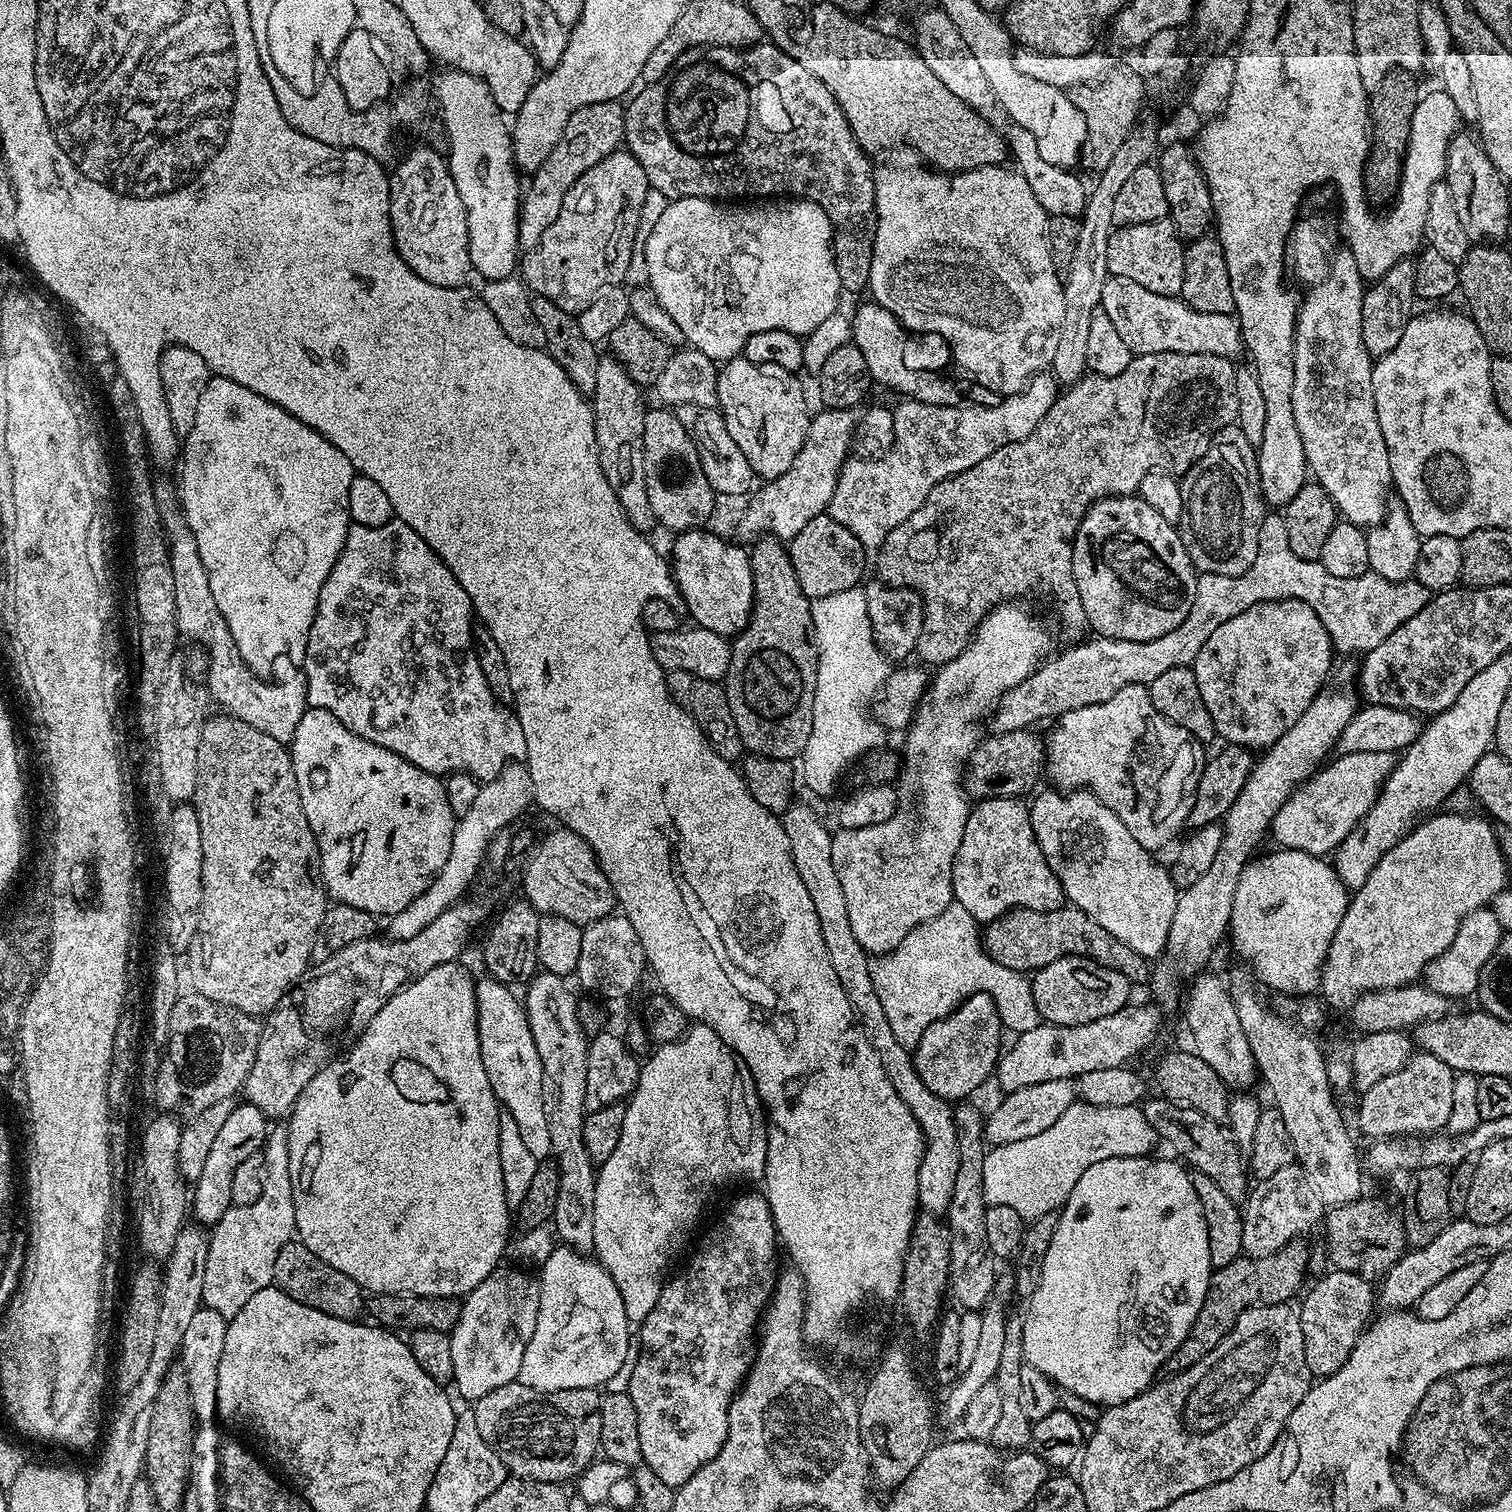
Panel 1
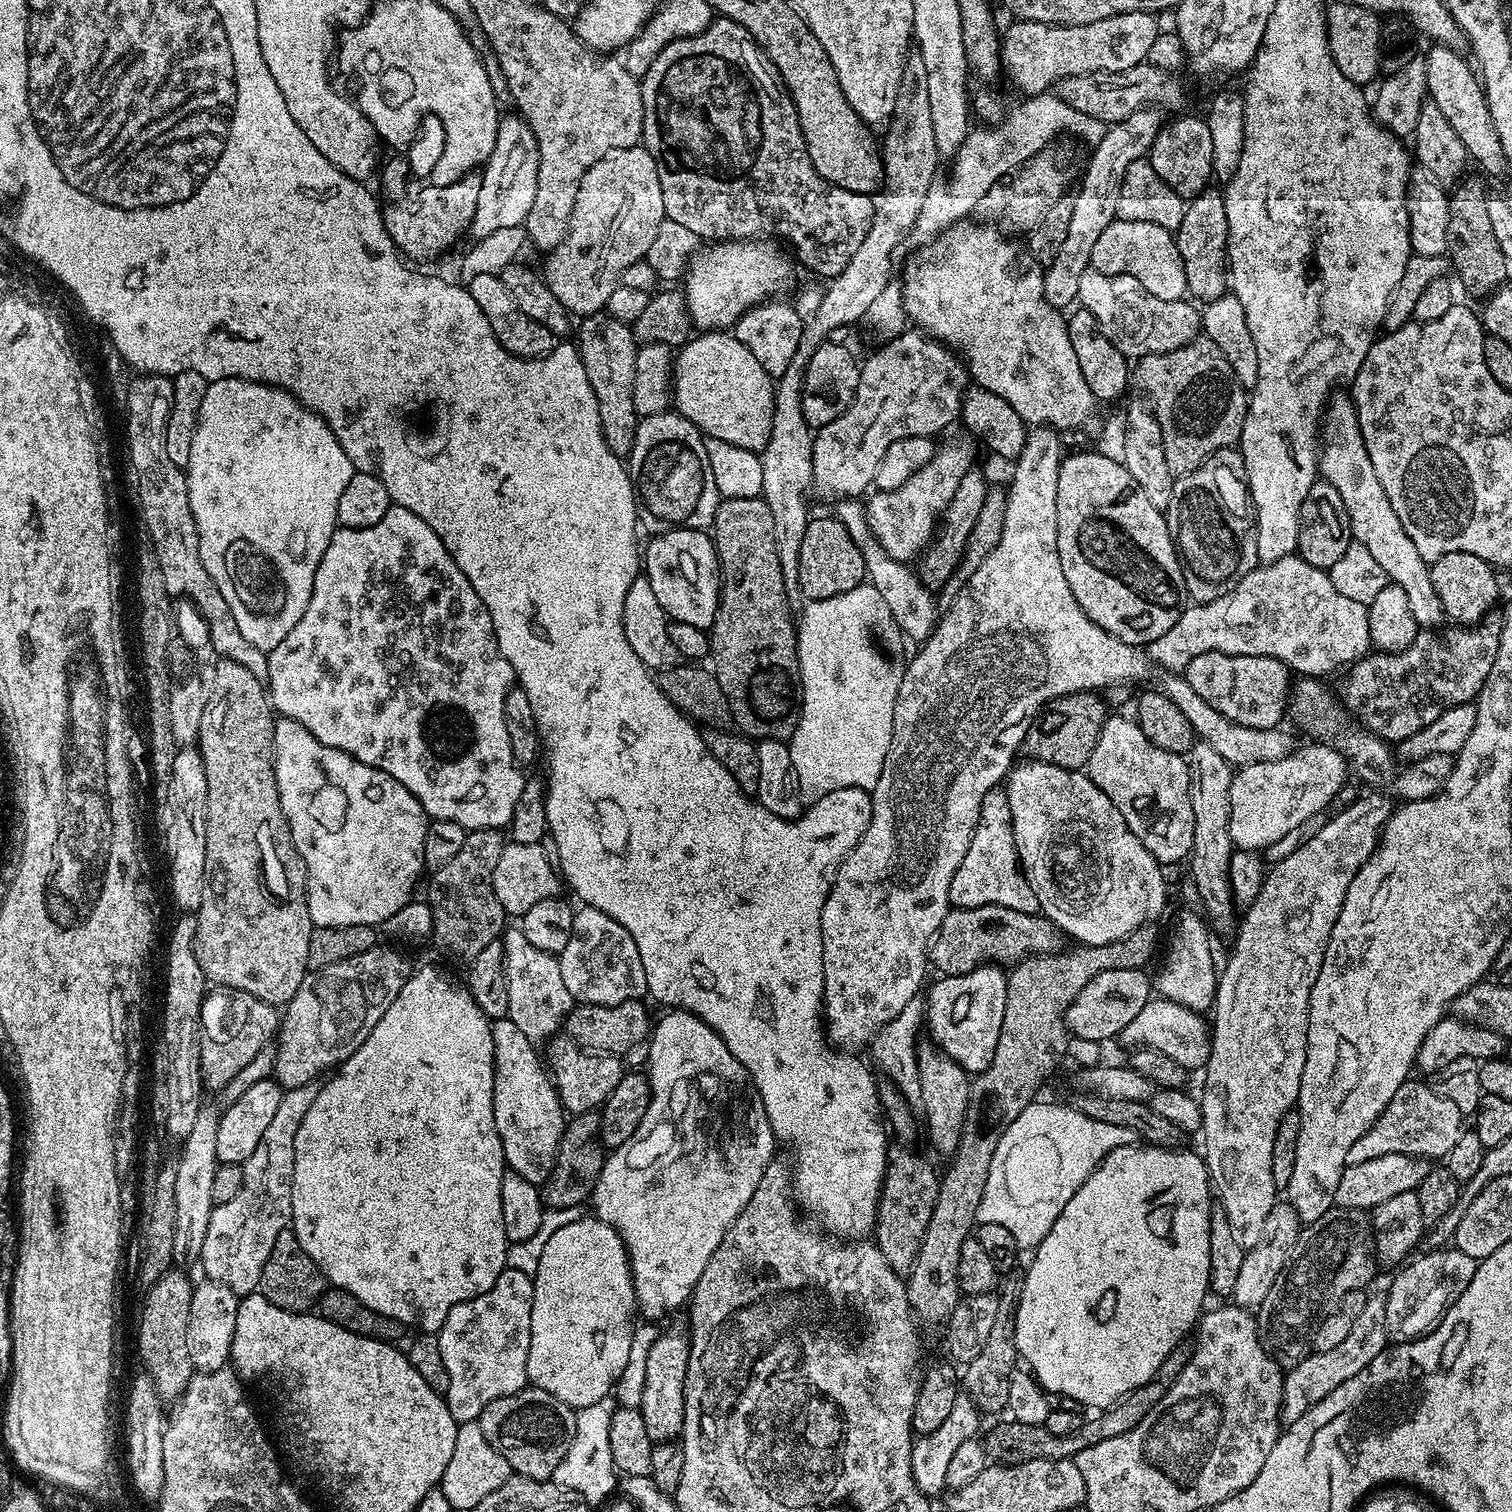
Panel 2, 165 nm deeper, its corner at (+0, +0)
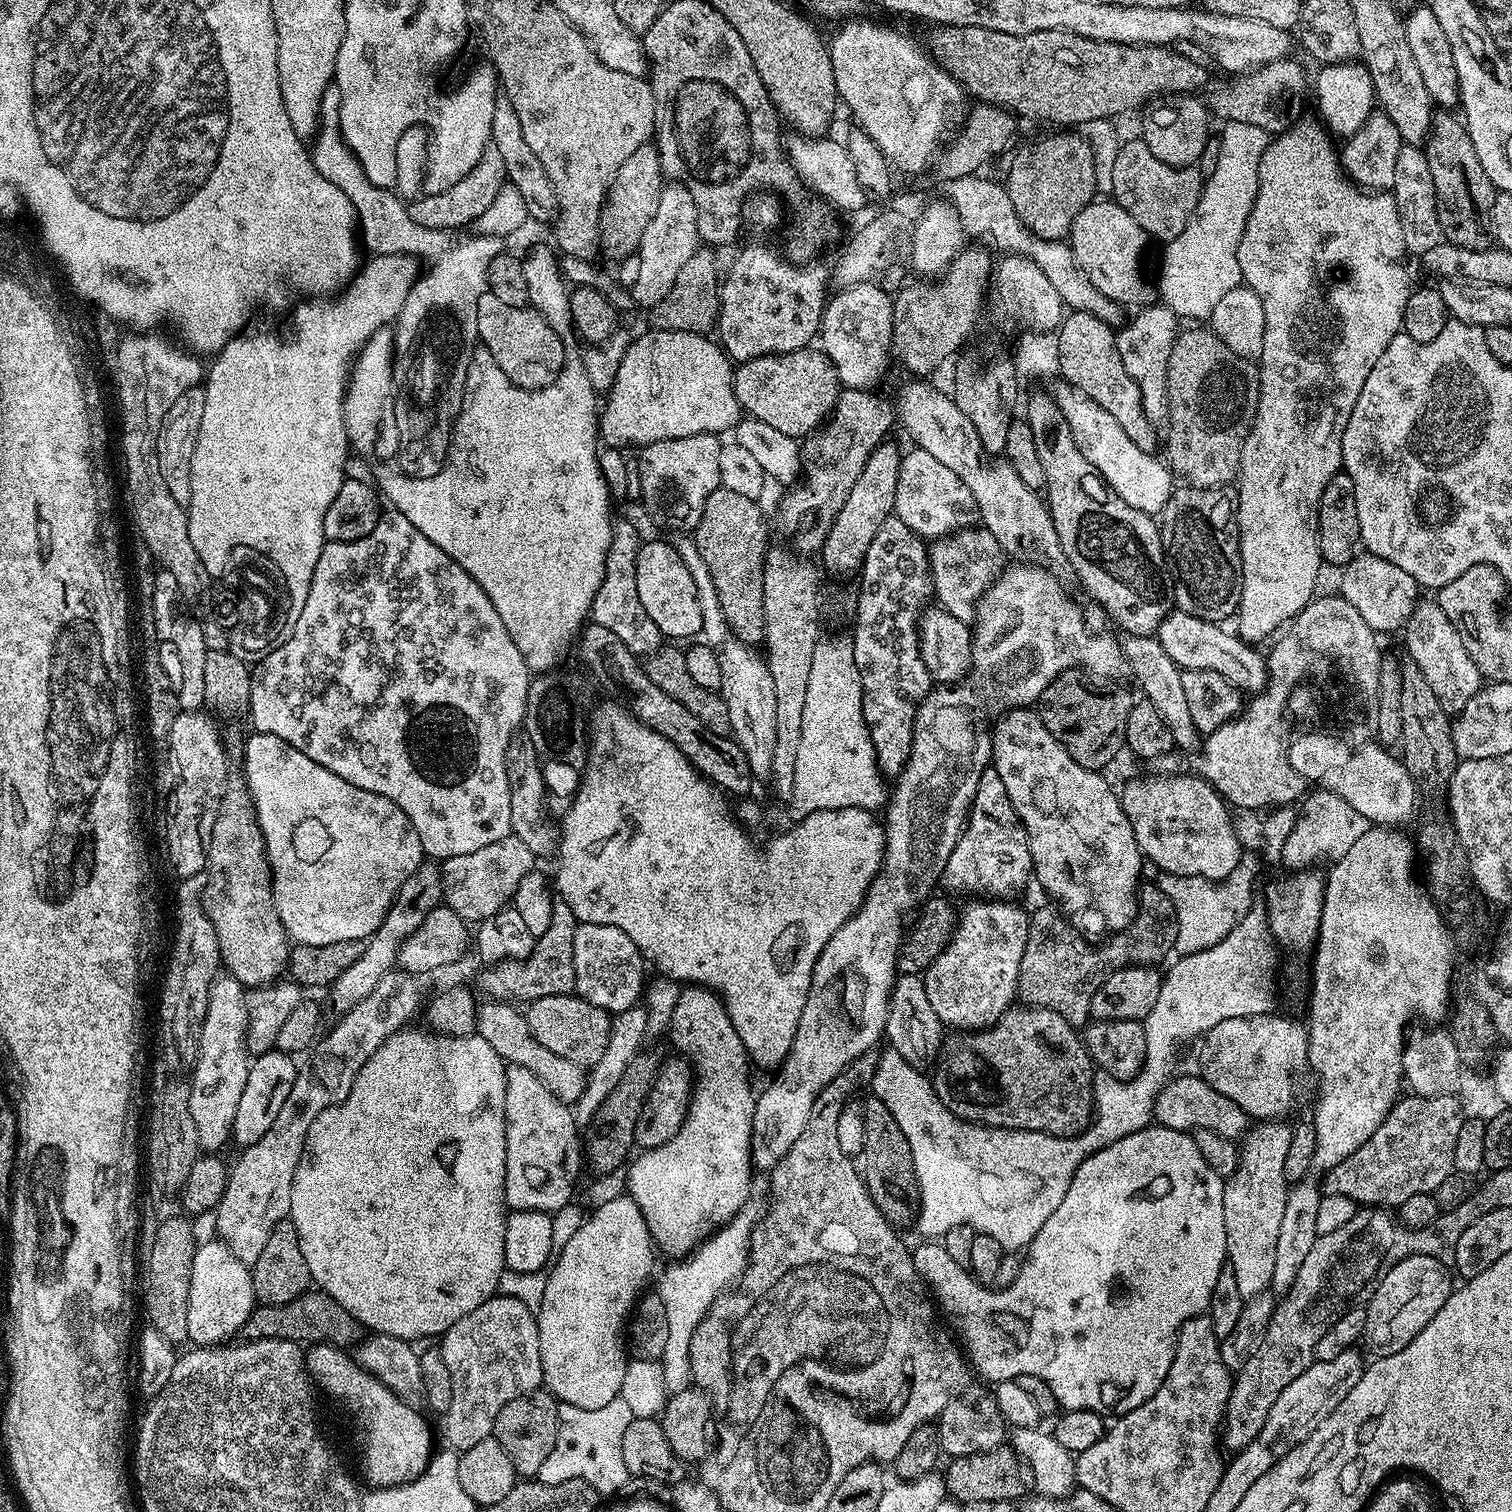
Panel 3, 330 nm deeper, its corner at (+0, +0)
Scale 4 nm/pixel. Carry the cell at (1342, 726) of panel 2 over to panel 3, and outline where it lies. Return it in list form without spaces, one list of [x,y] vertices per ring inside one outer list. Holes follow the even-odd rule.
[[[1174,610],[1161,622],[1158,639],[1162,650],[1170,654],[1181,670],[1214,670],[1214,674],[1222,674],[1235,688],[1248,694],[1258,693],[1265,688],[1268,680],[1265,655],[1235,633],[1228,634],[1220,624],[1212,624],[1202,618],[1194,618],[1194,614]]]

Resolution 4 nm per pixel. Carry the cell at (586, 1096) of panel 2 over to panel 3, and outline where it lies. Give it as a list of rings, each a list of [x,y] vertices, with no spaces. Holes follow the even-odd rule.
[[[488,1000],[481,1003],[476,1009],[476,1031],[475,1035],[486,1038],[494,1050],[508,1064],[522,1066],[525,1070],[530,1070],[554,1098],[558,1098],[562,1103],[569,1106],[575,1105],[576,1099],[582,1094],[586,1079],[586,1068],[583,1064],[570,1062],[570,1058],[558,1058],[558,1054],[551,1053],[536,1038],[530,1034],[527,1015],[520,1012],[519,1007],[503,1000]]]

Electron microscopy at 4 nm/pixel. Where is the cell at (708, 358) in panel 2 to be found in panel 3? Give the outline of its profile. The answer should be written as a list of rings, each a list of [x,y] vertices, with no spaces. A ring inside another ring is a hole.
[[[647,331],[633,339],[622,358],[622,366],[618,366],[614,386],[606,393],[605,400],[608,401],[605,404],[603,401],[598,416],[599,439],[608,446],[643,446],[656,440],[686,438],[703,432],[724,434],[727,428],[728,431],[735,429],[742,413],[738,398],[734,398],[734,364],[723,347],[715,339],[699,332]]]

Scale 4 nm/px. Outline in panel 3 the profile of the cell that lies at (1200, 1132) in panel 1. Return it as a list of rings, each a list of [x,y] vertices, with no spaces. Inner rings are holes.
[[[1013,1006],[1002,1013],[998,1022],[990,1028],[981,1028],[978,1032],[953,1031],[945,1035],[944,1043],[940,1045],[940,1051],[934,1061],[936,1069],[930,1072],[932,1088],[936,1091],[936,1097],[960,1120],[967,1120],[969,1124],[983,1124],[986,1128],[1013,1128],[1014,1130],[1026,1130],[1027,1132],[1045,1132],[1051,1136],[1079,1136],[1091,1124],[1094,1115],[1092,1102],[1092,1078],[1094,1065],[1089,1056],[1081,1033],[1073,1028],[1070,1022],[1057,1009],[1033,1008],[1031,1006]]]

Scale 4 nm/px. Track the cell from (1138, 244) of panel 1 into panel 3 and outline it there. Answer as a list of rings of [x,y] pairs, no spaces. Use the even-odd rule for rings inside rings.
[[[1096,198],[1087,204],[1078,218],[1074,218],[1070,243],[1078,266],[1108,300],[1121,306],[1147,306],[1157,299],[1158,292],[1153,281],[1151,284],[1144,277],[1144,251],[1150,245],[1150,238],[1115,200]]]

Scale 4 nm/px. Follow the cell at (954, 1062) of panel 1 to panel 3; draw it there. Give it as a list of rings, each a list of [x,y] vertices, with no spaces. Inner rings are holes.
[[[976,898],[971,903],[965,912],[959,913],[956,929],[952,931],[952,941],[922,974],[926,998],[930,998],[934,1014],[938,1014],[938,1018],[949,1029],[962,1032],[978,1032],[981,1028],[990,1028],[998,1022],[1002,1013],[1013,1007],[1018,996],[1016,983],[1022,966],[1022,950],[1026,950],[1028,933],[1029,913],[1023,912],[1018,906],[1019,903],[991,898]]]

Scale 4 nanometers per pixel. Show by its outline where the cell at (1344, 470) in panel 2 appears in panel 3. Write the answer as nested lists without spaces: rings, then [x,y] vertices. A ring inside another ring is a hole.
[[[1434,600],[1419,601],[1408,623],[1405,624],[1403,636],[1409,654],[1407,657],[1411,663],[1422,670],[1423,677],[1430,683],[1430,688],[1434,694],[1437,694],[1438,700],[1442,702],[1448,714],[1459,715],[1470,698],[1476,696],[1483,687],[1484,679],[1478,666],[1470,658],[1461,635],[1447,618],[1439,603]]]

